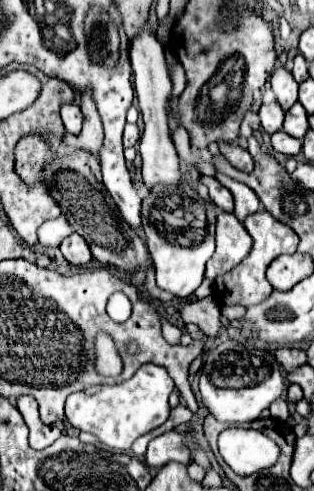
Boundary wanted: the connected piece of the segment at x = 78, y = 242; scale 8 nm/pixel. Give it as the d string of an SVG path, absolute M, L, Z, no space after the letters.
M77 233L65 237L65 239L61 241L61 247L59 247L59 249L61 249L61 253L65 255L65 259L67 259L69 263L73 263L73 265L85 265L85 263L89 263L89 259L91 259L89 245L87 245L85 239L83 239L81 235L77 235Z

